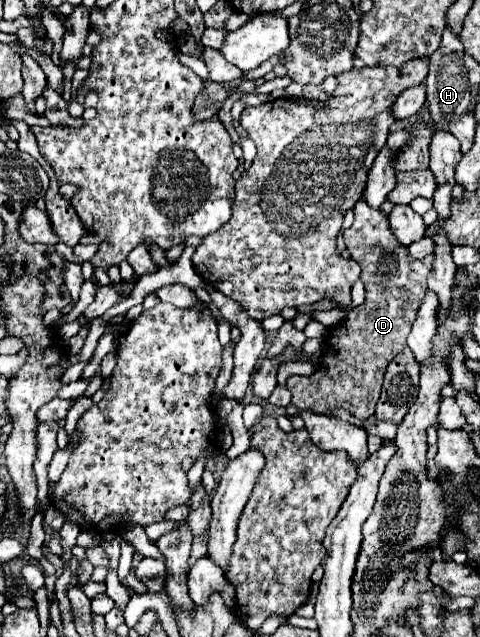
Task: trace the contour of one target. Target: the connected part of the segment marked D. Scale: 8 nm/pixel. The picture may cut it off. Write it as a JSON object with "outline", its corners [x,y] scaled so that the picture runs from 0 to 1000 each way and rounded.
{"outline":[[[746,316],[738,325],[742,347],[717,363],[721,391],[754,419],[754,444],[763,451],[763,469],[750,482],[729,482],[725,491],[683,516],[671,529],[671,554],[658,567],[646,592],[608,589],[600,595],[600,614],[608,617],[608,636],[654,648],[675,648],[696,639],[725,642],[750,661],[779,651],[783,630],[792,623],[796,595],[808,570],[846,548],[846,529],[854,510],[888,460],[888,435],[900,422],[900,400],[867,410],[854,403],[808,356],[808,338],[775,328],[763,316]]]}

